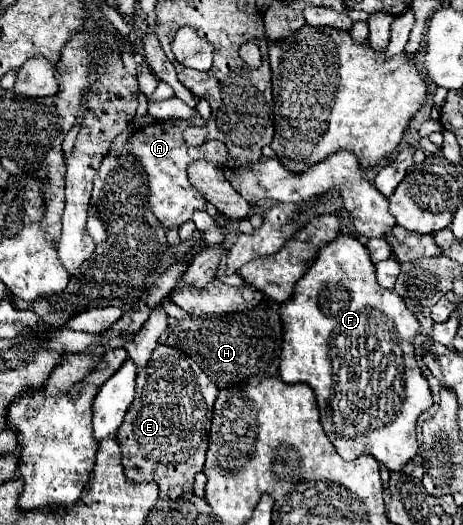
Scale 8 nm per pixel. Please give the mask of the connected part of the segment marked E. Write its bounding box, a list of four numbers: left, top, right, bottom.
[115,345,217,497]

